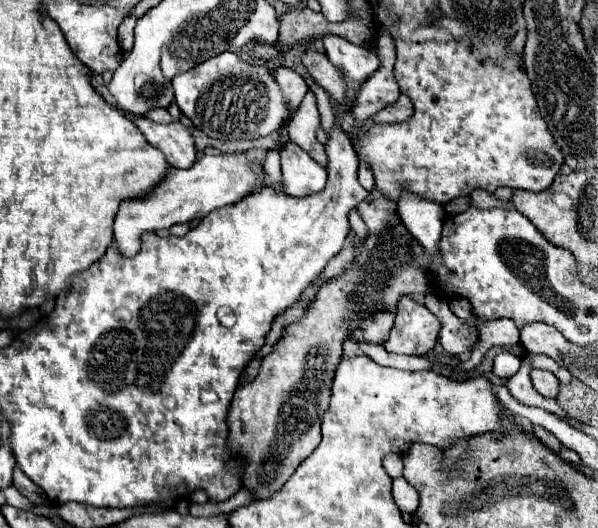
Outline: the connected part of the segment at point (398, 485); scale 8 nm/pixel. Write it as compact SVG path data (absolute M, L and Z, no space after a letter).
M394 478L392 486L392 496L402 512L416 512L418 508L418 492L412 484L408 484L406 478Z

